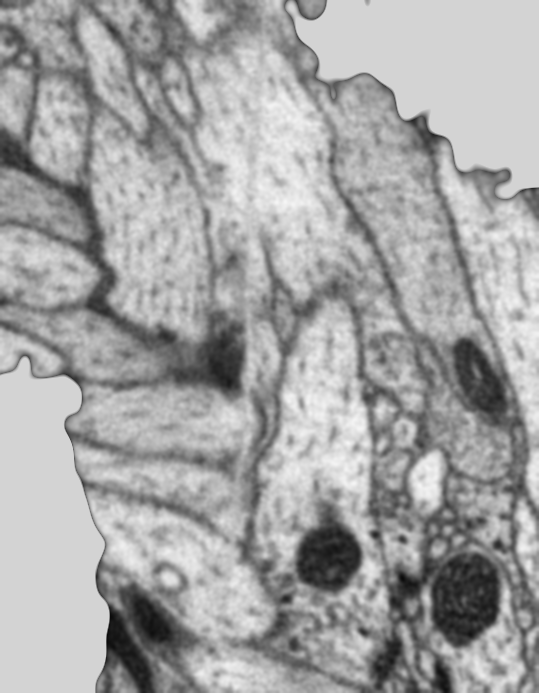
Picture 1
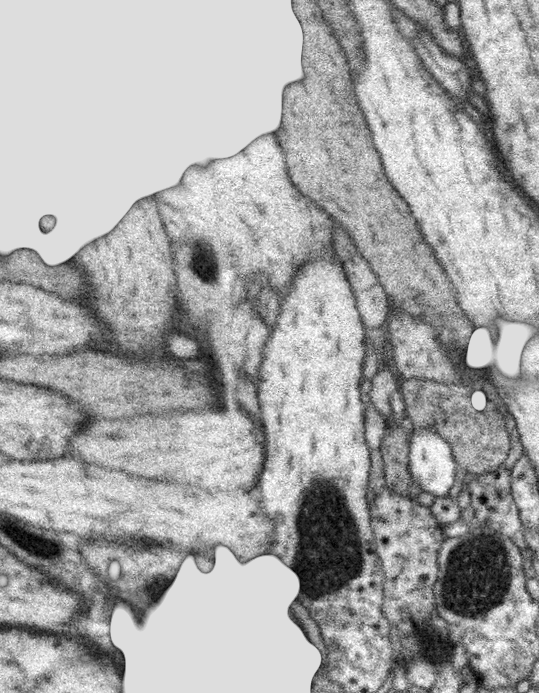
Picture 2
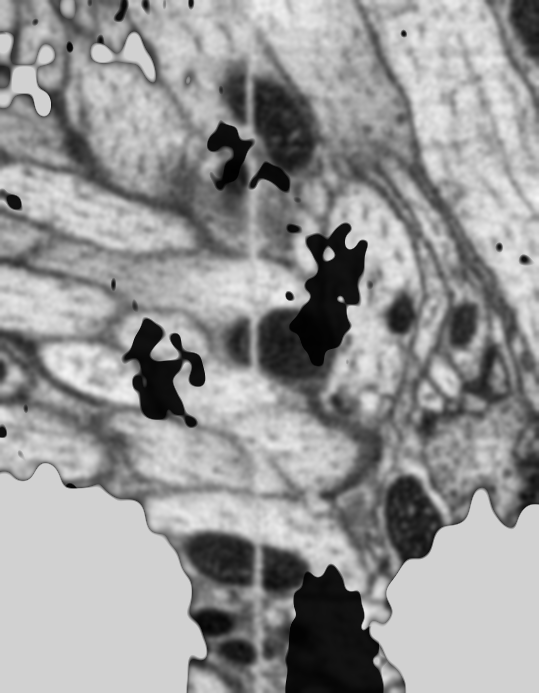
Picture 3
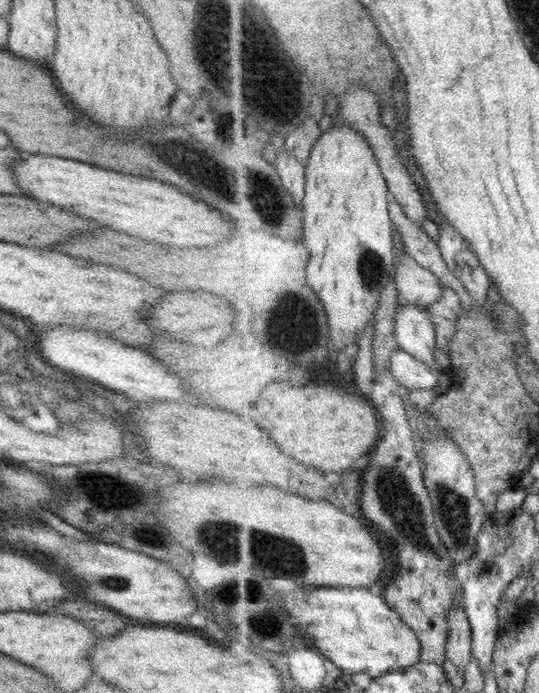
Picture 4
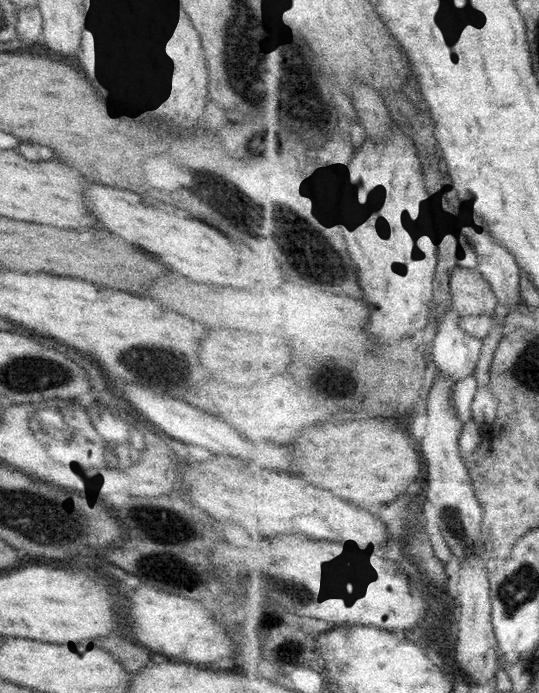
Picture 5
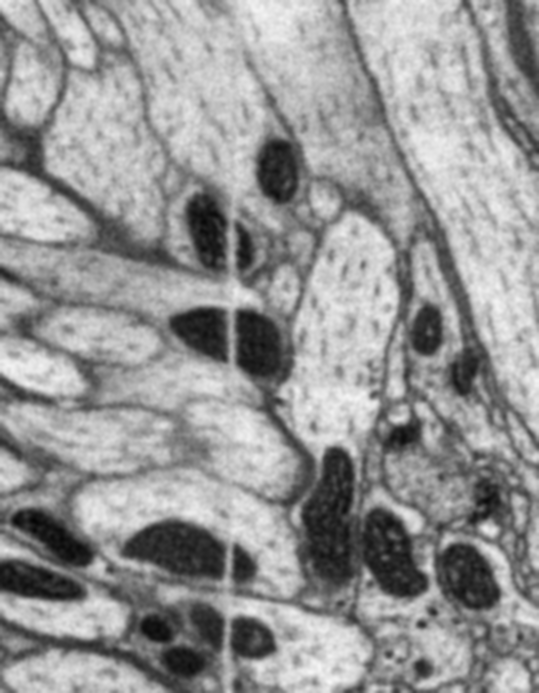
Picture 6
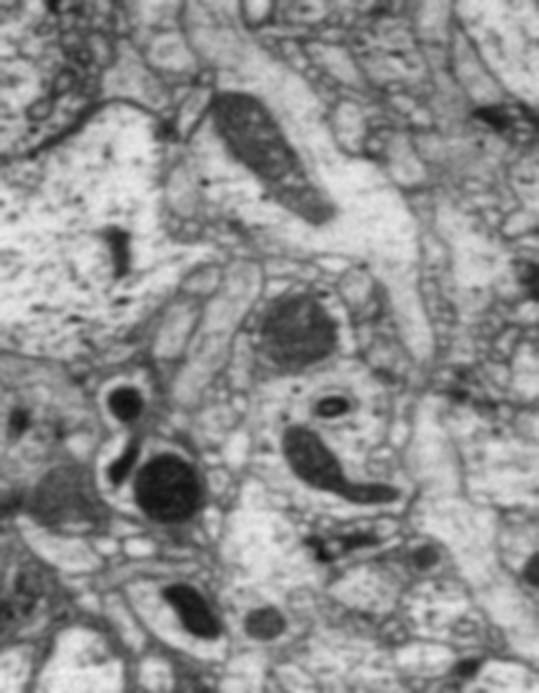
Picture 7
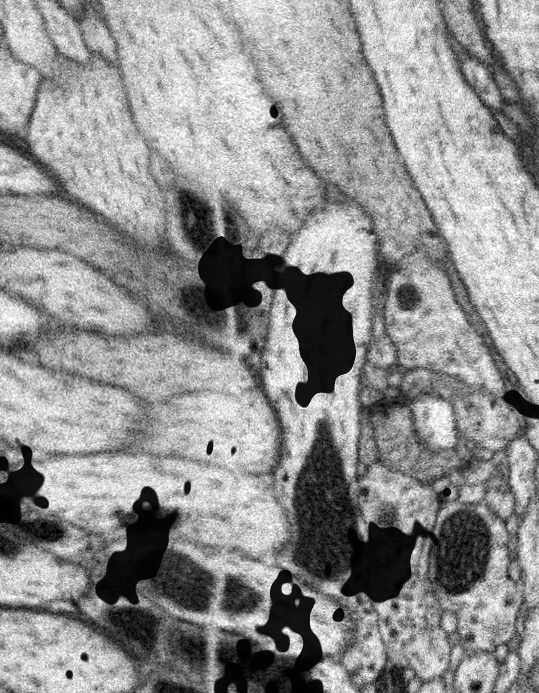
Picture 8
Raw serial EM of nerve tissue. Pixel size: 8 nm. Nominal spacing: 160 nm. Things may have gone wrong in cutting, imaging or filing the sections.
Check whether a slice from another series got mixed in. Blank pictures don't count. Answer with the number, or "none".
7

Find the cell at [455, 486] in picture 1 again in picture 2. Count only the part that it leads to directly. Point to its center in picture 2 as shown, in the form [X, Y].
[491, 495]

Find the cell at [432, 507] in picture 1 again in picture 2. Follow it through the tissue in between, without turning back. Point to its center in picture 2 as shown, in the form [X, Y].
[432, 460]

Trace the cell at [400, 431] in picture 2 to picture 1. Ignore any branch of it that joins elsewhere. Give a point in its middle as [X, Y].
[392, 470]

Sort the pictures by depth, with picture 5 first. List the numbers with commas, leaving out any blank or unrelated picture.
5, 4, 3, 6, 8, 2, 1

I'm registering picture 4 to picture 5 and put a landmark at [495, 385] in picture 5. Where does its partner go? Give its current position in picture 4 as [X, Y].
[465, 345]

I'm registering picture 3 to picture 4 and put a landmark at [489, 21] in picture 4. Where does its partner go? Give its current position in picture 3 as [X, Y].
[484, 45]

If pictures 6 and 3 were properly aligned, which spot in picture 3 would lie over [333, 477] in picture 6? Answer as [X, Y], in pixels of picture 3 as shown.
[362, 462]

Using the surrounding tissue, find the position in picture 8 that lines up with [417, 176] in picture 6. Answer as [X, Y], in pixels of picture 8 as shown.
[411, 155]

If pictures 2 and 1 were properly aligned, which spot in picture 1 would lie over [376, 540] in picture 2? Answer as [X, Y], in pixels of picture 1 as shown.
[380, 534]

